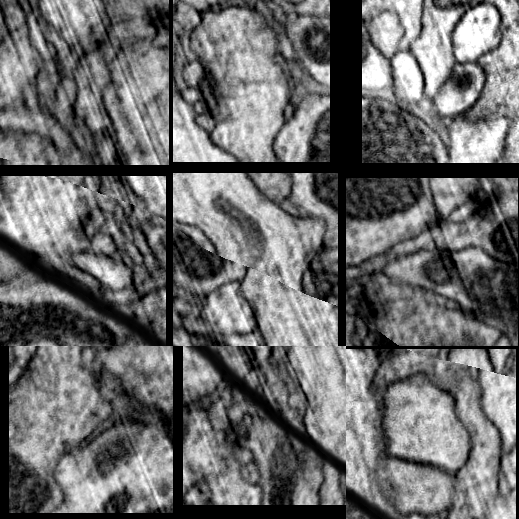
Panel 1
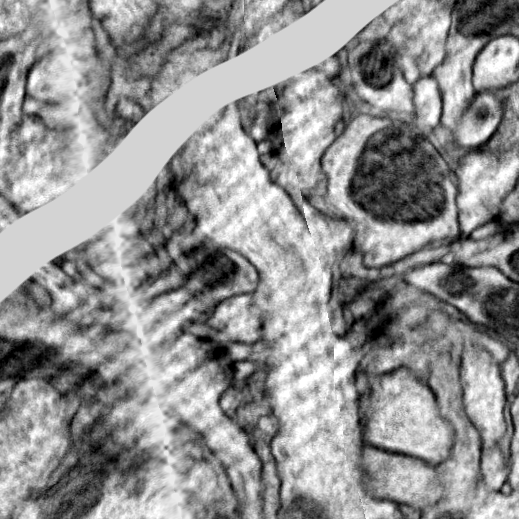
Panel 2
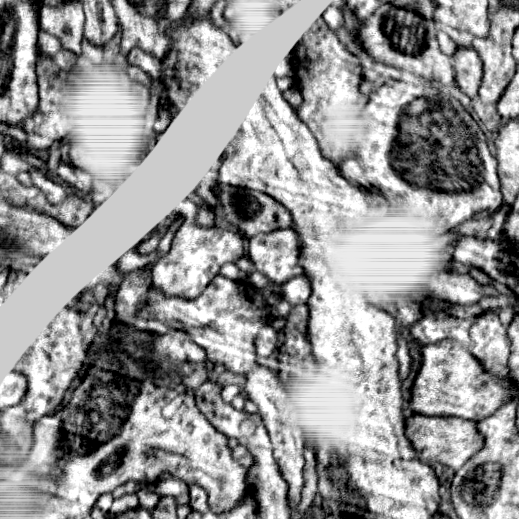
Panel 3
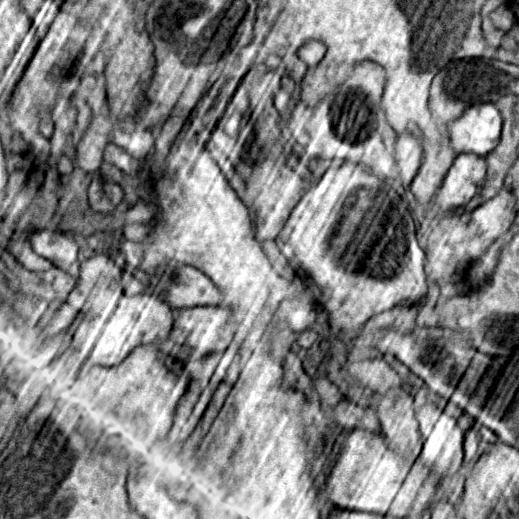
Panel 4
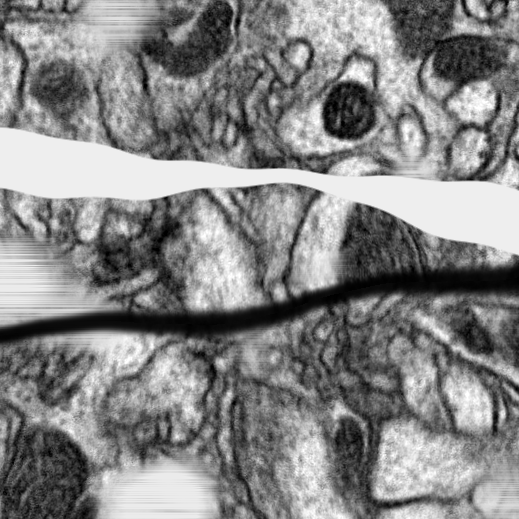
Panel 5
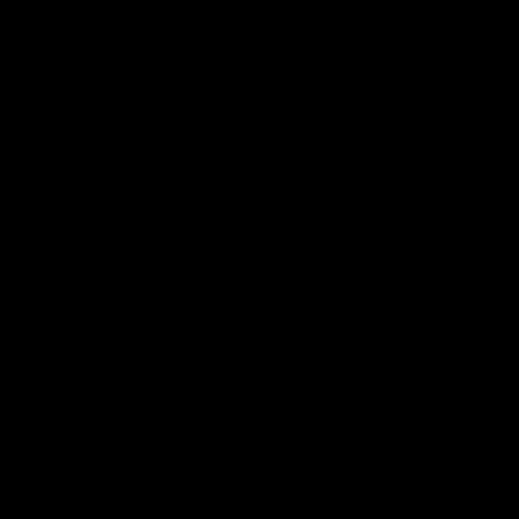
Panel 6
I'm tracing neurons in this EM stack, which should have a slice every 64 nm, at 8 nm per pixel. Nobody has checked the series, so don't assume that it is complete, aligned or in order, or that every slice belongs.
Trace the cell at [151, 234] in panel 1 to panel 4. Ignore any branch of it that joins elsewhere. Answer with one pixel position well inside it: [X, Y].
[187, 287]

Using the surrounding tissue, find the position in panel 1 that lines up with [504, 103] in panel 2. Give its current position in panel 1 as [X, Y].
[487, 68]

